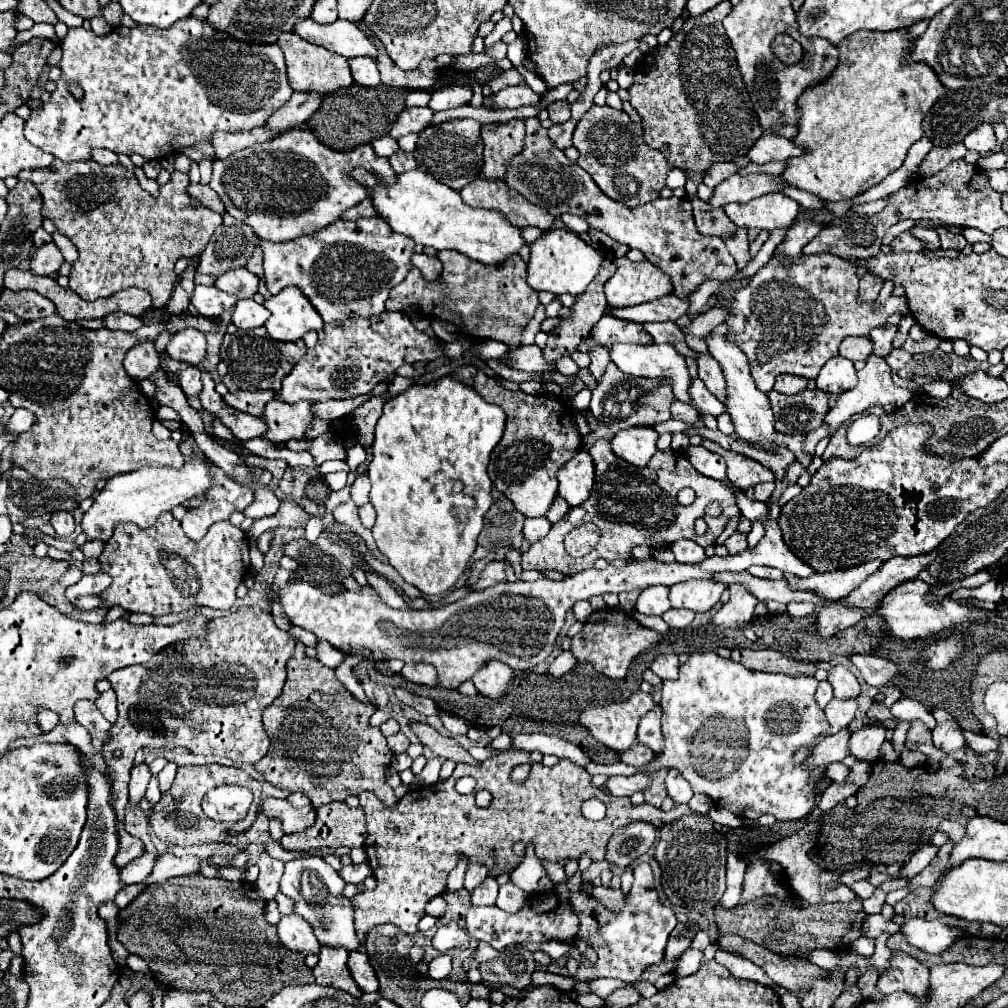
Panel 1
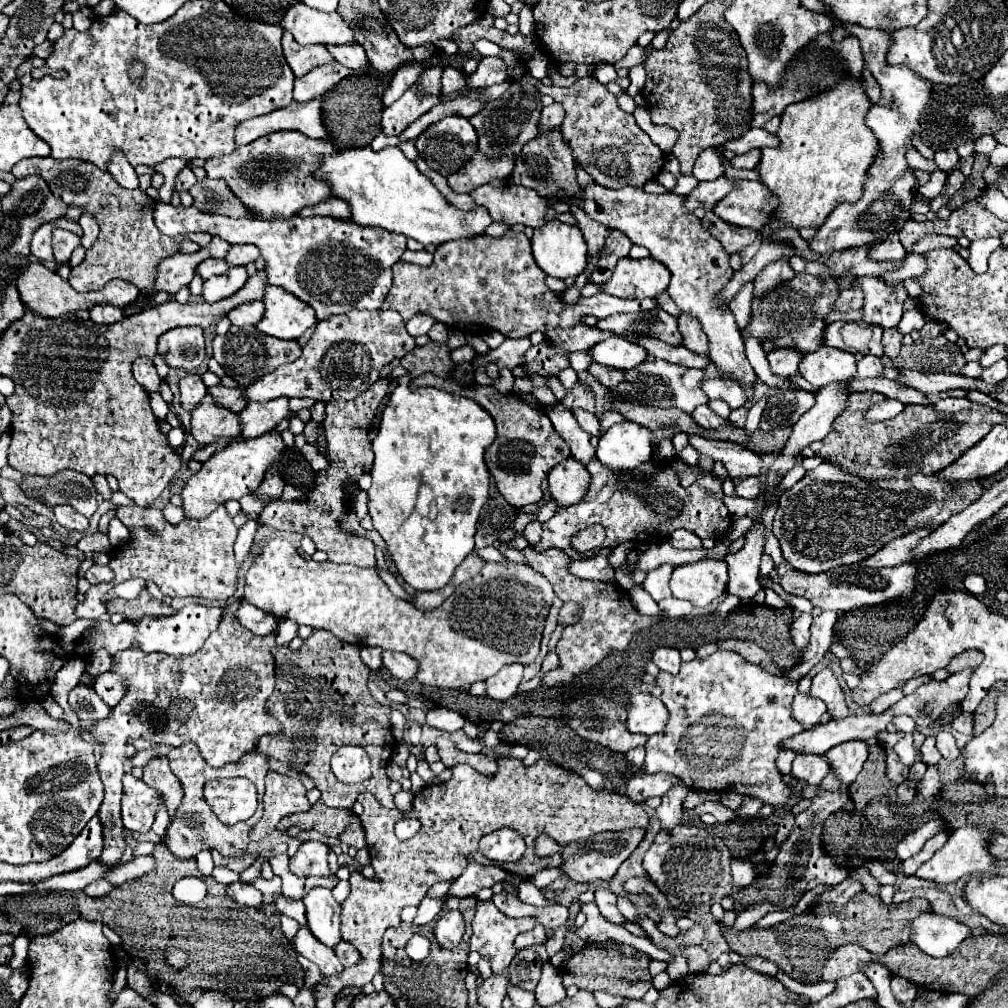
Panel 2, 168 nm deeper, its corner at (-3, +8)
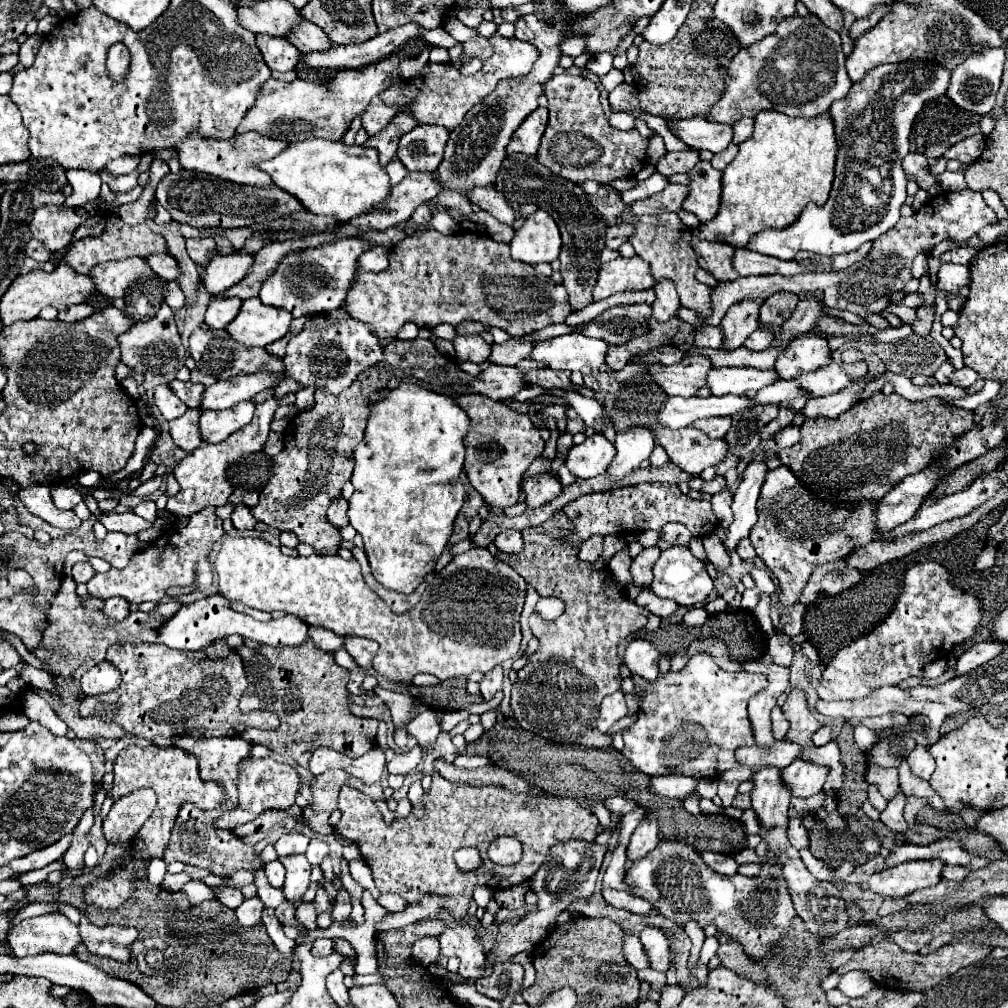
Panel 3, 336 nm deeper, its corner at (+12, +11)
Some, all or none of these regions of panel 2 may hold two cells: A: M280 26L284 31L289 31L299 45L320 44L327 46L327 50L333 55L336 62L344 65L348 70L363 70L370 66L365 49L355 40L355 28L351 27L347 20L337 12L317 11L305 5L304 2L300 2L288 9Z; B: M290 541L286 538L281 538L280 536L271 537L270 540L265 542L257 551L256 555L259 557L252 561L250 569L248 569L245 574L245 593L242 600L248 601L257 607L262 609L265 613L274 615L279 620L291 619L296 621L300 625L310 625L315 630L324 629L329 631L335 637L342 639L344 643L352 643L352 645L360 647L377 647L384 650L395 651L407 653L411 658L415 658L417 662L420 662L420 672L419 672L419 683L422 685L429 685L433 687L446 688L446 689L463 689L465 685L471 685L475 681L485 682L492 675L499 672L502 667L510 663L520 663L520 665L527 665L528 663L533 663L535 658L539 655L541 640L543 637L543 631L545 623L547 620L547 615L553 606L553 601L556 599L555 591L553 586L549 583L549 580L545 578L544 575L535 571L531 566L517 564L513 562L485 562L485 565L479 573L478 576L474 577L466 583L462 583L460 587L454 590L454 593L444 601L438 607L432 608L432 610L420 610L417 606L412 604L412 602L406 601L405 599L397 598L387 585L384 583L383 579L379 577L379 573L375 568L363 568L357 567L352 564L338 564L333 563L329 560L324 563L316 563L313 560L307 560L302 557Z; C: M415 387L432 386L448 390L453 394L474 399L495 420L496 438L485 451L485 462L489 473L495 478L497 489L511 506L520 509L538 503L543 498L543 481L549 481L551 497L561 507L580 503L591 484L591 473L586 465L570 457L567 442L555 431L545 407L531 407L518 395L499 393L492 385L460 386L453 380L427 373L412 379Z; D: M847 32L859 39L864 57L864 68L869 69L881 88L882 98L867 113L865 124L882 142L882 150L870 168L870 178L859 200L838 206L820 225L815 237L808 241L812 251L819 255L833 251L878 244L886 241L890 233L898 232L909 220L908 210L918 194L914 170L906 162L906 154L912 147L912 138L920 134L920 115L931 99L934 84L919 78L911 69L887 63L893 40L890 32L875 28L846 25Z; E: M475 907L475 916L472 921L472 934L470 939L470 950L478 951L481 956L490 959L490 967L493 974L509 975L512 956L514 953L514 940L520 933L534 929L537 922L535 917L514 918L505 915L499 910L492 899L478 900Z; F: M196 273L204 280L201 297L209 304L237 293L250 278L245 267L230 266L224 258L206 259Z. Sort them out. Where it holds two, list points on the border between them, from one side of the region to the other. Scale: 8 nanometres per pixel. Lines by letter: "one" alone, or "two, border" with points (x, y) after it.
A: two, border (355, 42), (341, 44), (327, 46)
B: one
C: two, border (569, 455), (548, 473), (547, 478)
D: one
E: one
F: two, border (230, 266), (225, 273), (213, 275), (204, 280)

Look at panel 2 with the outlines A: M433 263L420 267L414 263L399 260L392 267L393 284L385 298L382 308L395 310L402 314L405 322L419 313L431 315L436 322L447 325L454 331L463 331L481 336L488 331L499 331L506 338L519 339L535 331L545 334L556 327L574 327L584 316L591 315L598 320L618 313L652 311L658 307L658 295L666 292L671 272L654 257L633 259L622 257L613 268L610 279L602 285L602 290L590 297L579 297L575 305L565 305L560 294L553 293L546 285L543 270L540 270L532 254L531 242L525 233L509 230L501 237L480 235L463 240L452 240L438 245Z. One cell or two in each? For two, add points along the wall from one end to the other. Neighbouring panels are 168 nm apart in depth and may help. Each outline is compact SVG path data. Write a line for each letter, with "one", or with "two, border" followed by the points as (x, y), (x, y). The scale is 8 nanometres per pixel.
A: two, border (602, 291), (625, 298), (656, 297)

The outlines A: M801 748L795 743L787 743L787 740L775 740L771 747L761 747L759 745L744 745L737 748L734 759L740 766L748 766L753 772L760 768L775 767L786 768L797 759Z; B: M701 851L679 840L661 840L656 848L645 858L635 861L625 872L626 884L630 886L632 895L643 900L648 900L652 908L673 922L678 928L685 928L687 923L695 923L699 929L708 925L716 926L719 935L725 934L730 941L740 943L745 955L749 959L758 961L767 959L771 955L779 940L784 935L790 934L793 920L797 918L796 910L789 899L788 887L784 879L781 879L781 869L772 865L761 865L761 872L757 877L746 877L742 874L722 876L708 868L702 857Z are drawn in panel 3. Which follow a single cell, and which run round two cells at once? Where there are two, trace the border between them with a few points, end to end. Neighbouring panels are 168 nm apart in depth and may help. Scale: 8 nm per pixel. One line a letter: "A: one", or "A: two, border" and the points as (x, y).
A: one
B: one

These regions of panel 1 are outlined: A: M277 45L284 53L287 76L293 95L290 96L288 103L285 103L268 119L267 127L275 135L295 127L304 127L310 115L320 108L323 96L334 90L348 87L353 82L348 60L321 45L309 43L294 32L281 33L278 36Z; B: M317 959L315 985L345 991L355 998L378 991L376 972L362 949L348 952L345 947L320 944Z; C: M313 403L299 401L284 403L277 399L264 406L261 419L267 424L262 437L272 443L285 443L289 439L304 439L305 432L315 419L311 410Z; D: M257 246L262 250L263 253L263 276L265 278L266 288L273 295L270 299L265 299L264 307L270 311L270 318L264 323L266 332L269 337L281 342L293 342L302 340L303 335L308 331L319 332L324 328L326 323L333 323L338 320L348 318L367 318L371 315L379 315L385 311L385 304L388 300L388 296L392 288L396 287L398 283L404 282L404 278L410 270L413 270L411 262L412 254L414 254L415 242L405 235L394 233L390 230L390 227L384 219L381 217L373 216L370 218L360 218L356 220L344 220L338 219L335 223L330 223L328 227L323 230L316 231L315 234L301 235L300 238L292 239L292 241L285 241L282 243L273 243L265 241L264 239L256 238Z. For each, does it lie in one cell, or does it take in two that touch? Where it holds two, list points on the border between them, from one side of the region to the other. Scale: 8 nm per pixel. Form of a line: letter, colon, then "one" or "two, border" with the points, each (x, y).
A: two, border (293, 92), (314, 91), (322, 96)
B: two, border (349, 952), (346, 959), (349, 974), (363, 992)
C: one
D: two, border (273, 296), (286, 286), (295, 286), (306, 297), (325, 323)

